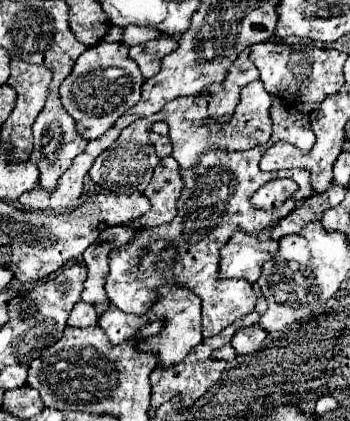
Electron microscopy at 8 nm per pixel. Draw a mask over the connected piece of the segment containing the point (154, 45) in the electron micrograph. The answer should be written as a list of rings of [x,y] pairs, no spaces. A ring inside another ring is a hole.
[[[159,36],[145,44],[137,44],[129,50],[129,56],[139,64],[145,80],[153,78],[161,68],[161,58],[177,48],[177,42],[169,36]]]

